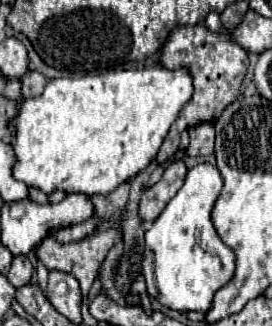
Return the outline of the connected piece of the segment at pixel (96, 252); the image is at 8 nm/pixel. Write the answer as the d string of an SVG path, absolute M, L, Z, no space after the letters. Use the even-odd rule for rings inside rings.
M114 229L102 231L100 235L86 237L82 241L66 243L66 245L60 245L58 241L54 241L48 235L36 247L36 255L48 271L58 269L58 271L72 273L78 279L82 293L88 295L88 291L96 279L98 267L100 267L102 259L106 257L108 249L114 245L114 241L116 241Z

